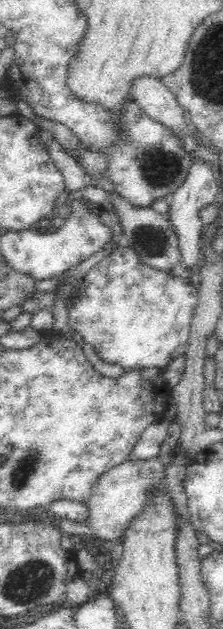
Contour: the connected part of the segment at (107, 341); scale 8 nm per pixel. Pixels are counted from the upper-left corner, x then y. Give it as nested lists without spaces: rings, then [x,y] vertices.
[[[122,246],[104,255],[76,282],[75,292],[66,296],[66,315],[70,327],[86,338],[106,363],[116,363],[124,369],[168,365],[184,353],[196,292],[196,284],[144,263],[132,246]]]

